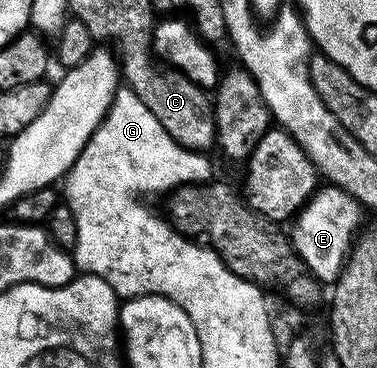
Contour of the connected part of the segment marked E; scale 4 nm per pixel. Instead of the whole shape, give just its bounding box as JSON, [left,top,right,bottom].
[290,188,357,283]

